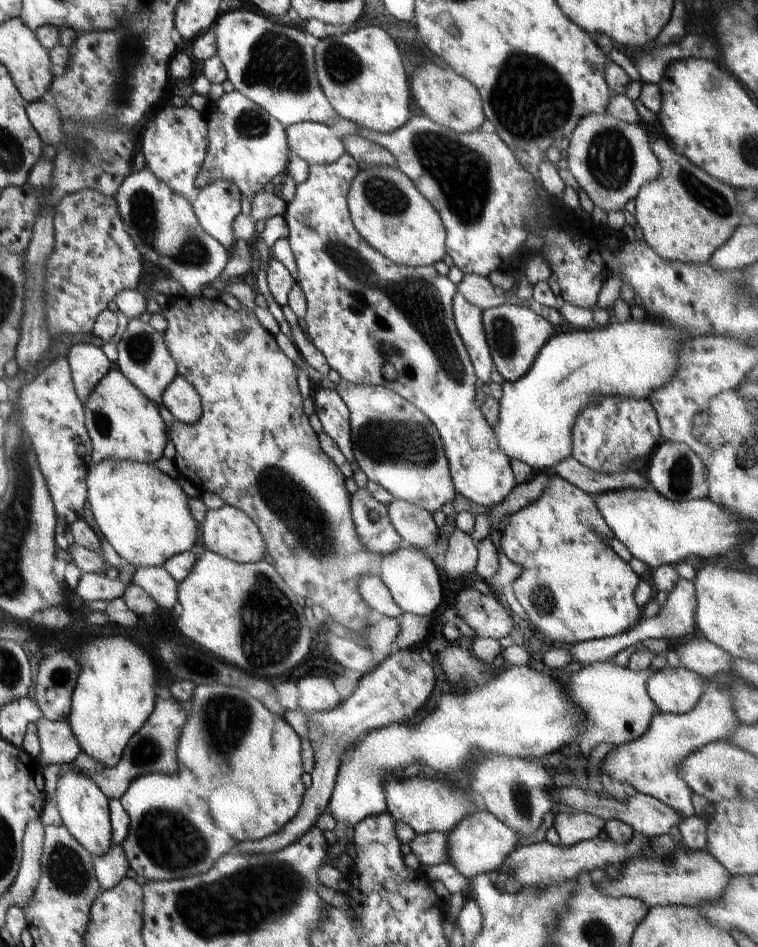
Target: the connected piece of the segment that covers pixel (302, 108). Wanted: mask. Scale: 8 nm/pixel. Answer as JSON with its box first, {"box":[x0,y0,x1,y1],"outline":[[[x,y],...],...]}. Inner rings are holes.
{"box":[215,9,339,127],"outline":[[[236,9],[220,13],[215,20],[217,55],[222,59],[227,79],[235,90],[271,114],[285,127],[311,122],[331,126],[339,117],[331,102],[323,93],[316,76],[315,54],[308,42],[313,42],[302,30],[292,26],[282,26],[269,20],[267,15],[258,12]]]}

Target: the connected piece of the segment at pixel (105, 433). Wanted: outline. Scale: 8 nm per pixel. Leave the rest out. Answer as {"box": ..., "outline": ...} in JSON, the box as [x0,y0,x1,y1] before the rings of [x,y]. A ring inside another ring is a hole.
{"box":[84,370,168,464],"outline":[[[109,370],[84,404],[85,427],[95,457],[153,464],[162,458],[168,437],[159,405],[146,398],[119,370]]]}

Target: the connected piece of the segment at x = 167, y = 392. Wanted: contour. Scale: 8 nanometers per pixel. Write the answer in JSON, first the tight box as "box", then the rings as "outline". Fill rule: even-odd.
{"box":[161,375,202,424],"outline":[[[176,375],[164,389],[161,404],[172,413],[176,421],[194,424],[202,414],[200,395],[182,375]]]}

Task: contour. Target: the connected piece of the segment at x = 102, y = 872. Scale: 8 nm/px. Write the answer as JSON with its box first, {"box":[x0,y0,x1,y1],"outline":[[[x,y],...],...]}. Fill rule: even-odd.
{"box":[93,845,129,891],"outline":[[[112,845],[112,848],[101,857],[93,856],[93,867],[102,891],[116,886],[129,869],[129,862],[122,845]]]}

